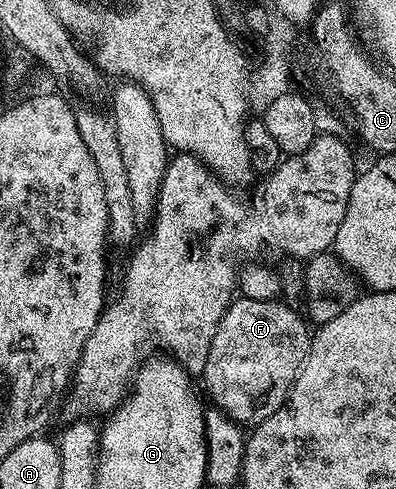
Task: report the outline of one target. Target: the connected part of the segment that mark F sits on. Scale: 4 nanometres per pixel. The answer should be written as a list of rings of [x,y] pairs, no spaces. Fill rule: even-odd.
[[[238,297],[218,322],[200,379],[206,382],[207,393],[218,402],[215,404],[236,423],[260,424],[285,405],[310,352],[312,331],[298,314],[282,301]]]

